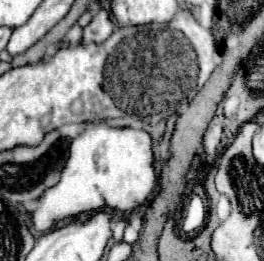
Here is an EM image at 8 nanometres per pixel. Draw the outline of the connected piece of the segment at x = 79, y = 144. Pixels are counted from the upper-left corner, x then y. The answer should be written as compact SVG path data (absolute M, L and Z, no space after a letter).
M85 122L83 132L71 140L69 158L61 178L53 188L47 188L31 214L35 232L49 232L55 222L75 218L87 212L111 210L113 214L129 216L131 212L153 200L157 192L157 170L153 166L153 138L145 130L111 126L107 122Z

